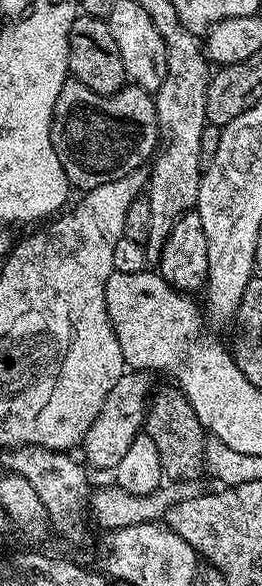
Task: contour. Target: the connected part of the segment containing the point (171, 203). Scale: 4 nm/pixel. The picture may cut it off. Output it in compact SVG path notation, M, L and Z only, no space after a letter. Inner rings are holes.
M194 48L169 49L168 74L154 96L158 123L165 140L153 157L154 170L148 174L148 199L152 206L152 230L146 241L147 261L157 262L162 257L162 243L168 238L172 226L185 212L197 205L204 165L201 162L201 134L208 123L205 106L212 64L201 51Z

